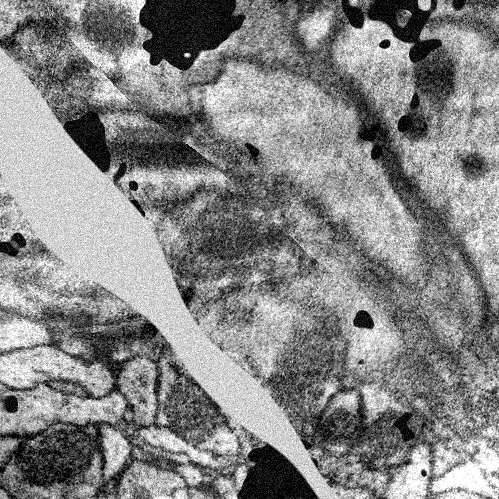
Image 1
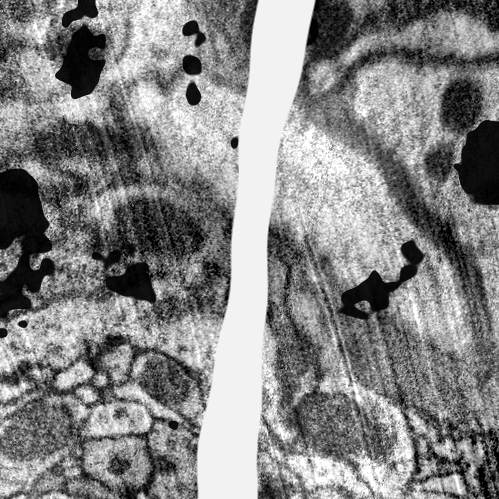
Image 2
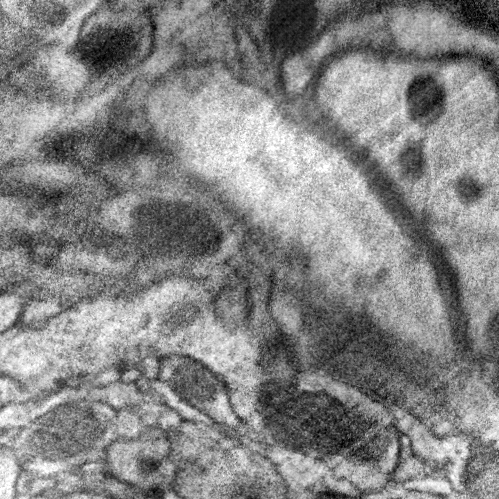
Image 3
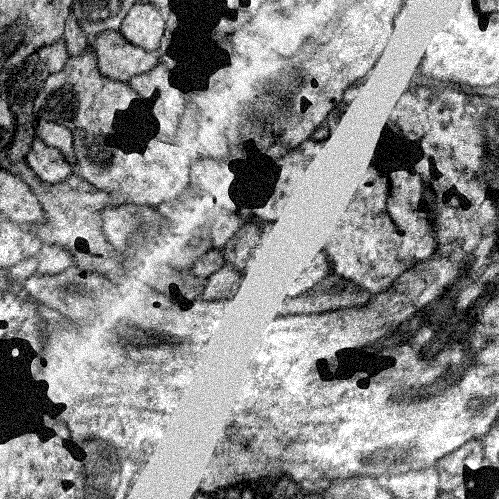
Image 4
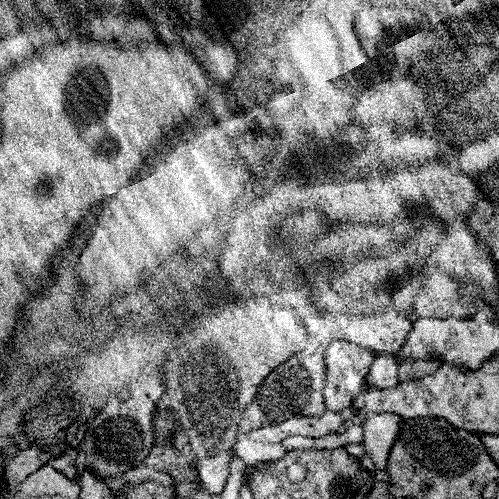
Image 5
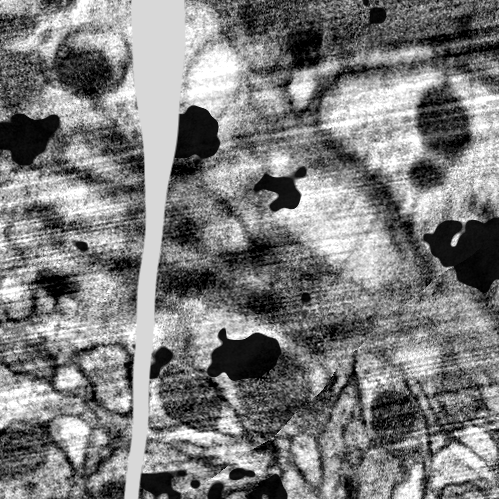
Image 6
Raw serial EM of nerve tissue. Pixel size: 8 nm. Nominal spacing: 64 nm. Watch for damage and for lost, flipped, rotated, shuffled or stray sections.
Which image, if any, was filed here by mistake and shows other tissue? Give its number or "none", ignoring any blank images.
4

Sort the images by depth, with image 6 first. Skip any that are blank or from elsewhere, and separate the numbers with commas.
6, 5, 1, 2, 3

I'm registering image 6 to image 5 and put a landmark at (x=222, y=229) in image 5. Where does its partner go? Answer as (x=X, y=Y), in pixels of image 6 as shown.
(x=255, y=233)

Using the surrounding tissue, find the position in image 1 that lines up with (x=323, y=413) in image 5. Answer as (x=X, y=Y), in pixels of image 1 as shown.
(x=156, y=431)

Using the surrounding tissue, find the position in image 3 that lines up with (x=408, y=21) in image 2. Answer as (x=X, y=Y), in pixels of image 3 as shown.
(x=371, y=17)

